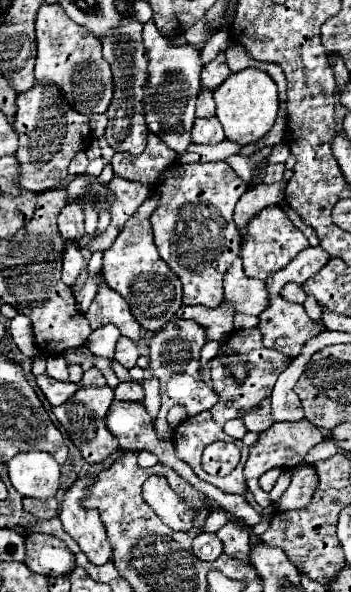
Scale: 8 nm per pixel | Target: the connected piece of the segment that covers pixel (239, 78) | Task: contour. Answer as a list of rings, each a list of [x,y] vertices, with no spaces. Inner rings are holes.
[[[247,68],[247,70],[231,74],[213,92],[213,98],[217,102],[217,118],[225,130],[227,140],[239,142],[241,146],[257,142],[259,138],[263,138],[271,130],[271,126],[277,118],[277,110],[279,110],[275,82],[265,72],[255,70],[255,68]]]

